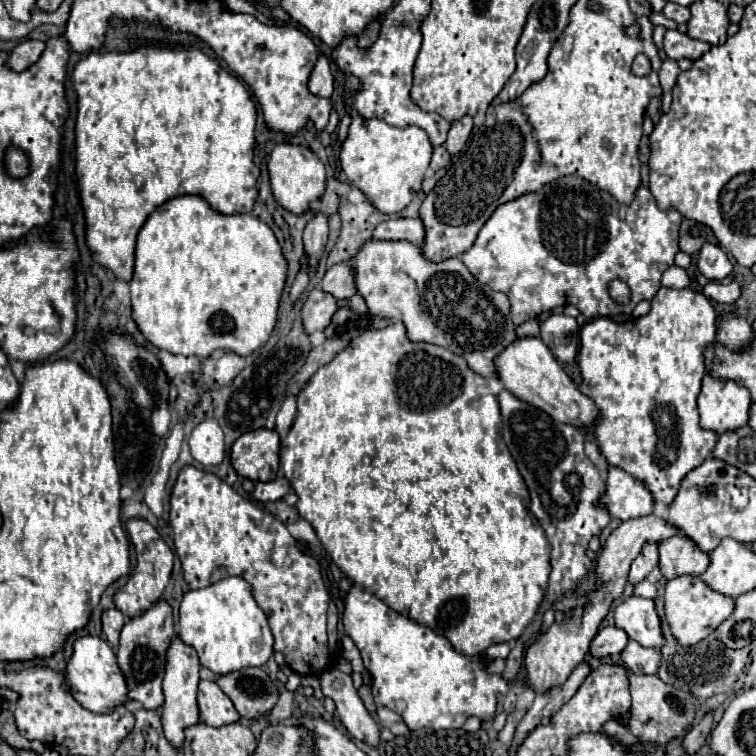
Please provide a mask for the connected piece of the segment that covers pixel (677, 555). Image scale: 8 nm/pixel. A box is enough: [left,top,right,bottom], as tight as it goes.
[659,532,709,580]

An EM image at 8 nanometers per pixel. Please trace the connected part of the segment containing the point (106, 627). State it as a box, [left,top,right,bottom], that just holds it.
[103,608,125,646]

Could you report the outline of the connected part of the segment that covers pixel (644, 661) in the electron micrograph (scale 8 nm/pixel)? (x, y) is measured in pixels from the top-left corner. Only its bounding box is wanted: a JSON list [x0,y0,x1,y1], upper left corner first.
[623,640,659,674]

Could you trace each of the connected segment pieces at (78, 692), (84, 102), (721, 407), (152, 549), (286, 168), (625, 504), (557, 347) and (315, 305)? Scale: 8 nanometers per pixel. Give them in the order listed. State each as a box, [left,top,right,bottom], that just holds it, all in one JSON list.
[[67,636,129,712],[73,46,259,282],[697,372,751,434],[113,518,173,618],[267,144,325,214],[603,466,655,522],[541,314,579,362],[301,290,337,334]]

